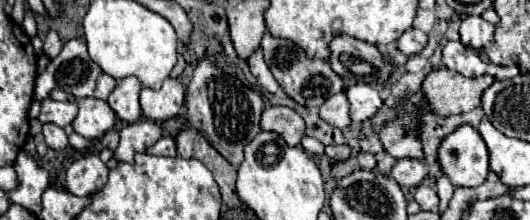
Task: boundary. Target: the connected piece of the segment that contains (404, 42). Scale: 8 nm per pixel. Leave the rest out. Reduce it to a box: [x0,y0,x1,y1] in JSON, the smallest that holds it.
[396,29,428,57]

